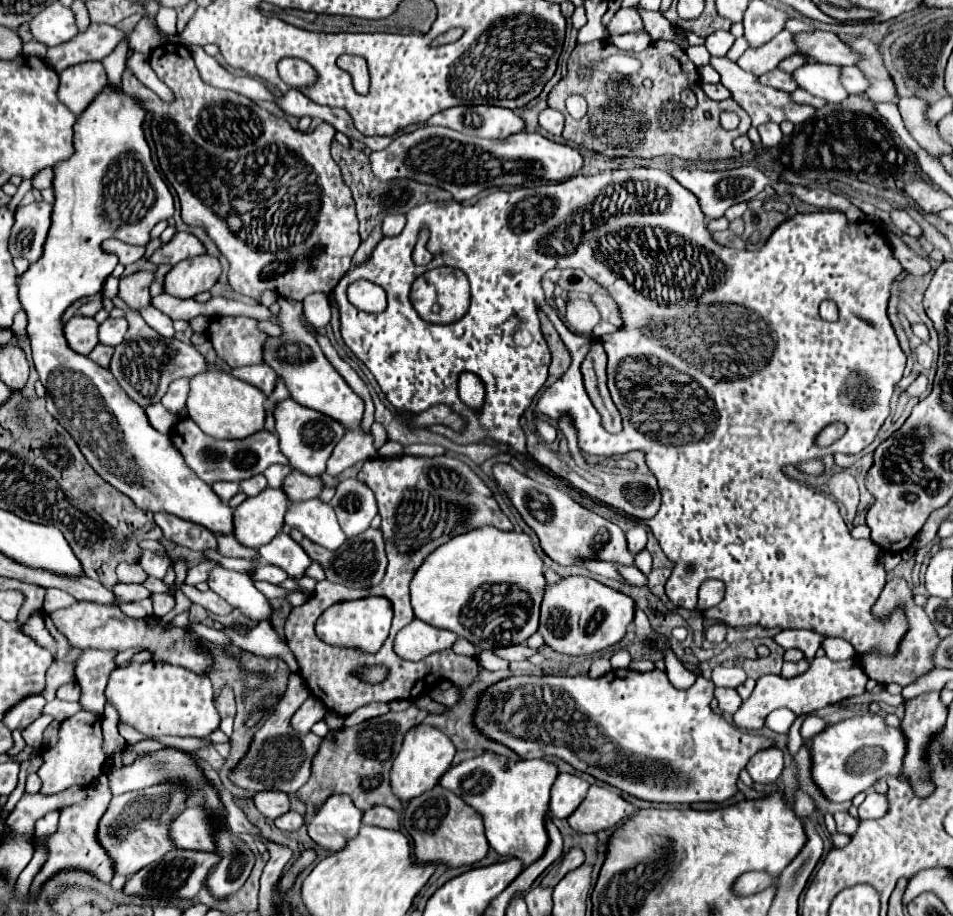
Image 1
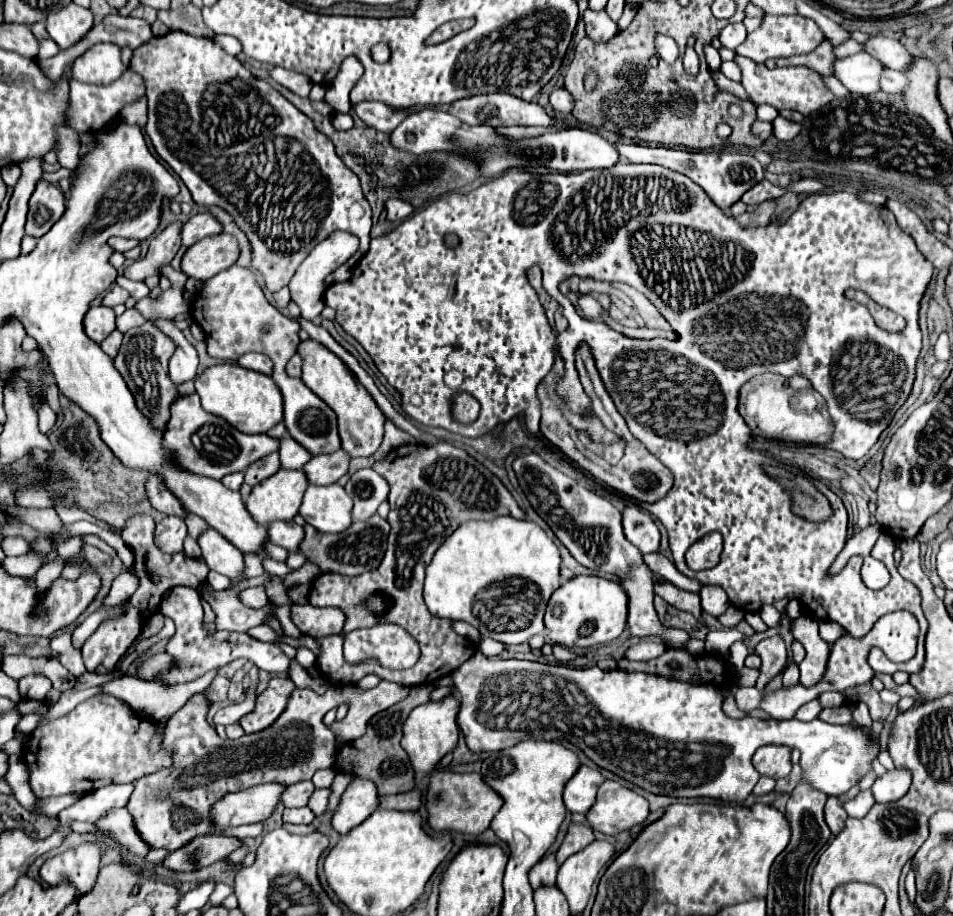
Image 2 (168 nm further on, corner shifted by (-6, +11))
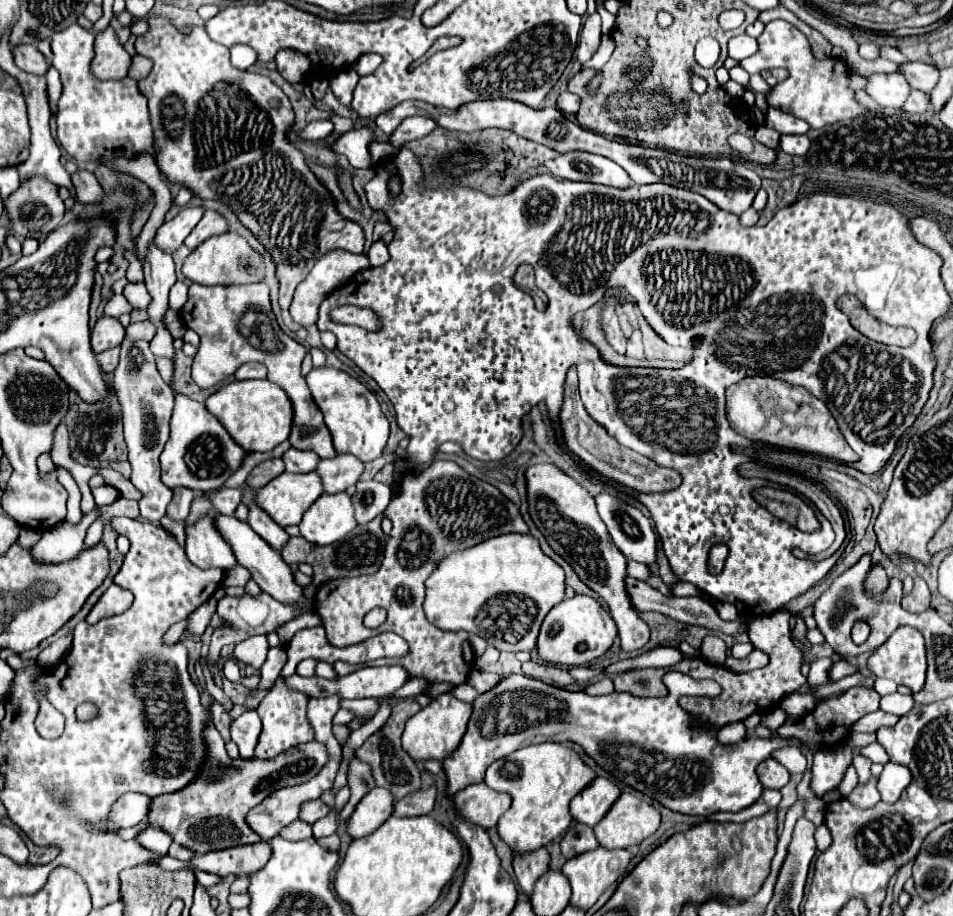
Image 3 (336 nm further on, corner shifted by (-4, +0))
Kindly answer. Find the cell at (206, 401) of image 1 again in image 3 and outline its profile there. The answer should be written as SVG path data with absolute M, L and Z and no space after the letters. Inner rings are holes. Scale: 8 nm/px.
M233 381L221 387L205 401L207 411L211 411L221 425L229 431L229 435L247 451L271 451L279 443L289 439L291 421L293 421L293 405L287 393L271 383L271 381Z

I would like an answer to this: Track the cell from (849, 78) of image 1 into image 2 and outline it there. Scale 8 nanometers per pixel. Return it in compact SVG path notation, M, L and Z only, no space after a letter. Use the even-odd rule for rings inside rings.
M883 68L881 78L879 78L879 88L881 88L883 92L889 92L889 94L899 94L905 86L907 86L907 78L905 78L905 74L903 74L903 72Z

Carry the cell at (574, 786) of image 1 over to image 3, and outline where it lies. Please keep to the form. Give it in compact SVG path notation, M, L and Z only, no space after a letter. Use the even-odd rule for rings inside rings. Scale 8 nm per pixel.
M597 777L589 783L589 787L575 795L575 799L571 801L571 815L579 823L595 827L611 809L611 805L621 797L621 793L623 791L613 781Z

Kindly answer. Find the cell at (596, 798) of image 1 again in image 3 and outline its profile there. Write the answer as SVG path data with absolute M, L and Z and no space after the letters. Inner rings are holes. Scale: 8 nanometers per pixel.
M623 793L615 807L595 825L599 845L605 849L627 849L651 837L661 825L661 813L647 801Z

